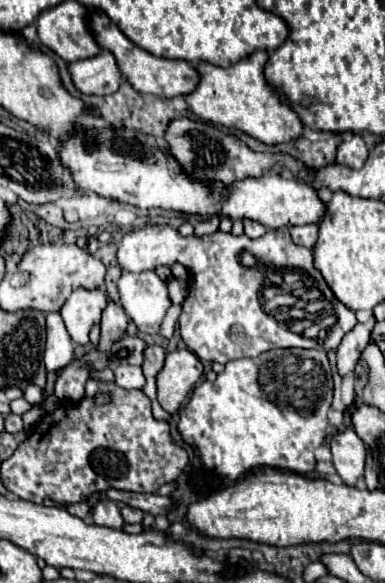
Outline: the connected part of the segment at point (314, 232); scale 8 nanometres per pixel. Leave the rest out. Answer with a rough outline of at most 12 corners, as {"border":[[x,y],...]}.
{"border":[[318,225],[290,227],[298,245],[312,249],[318,239]]}

